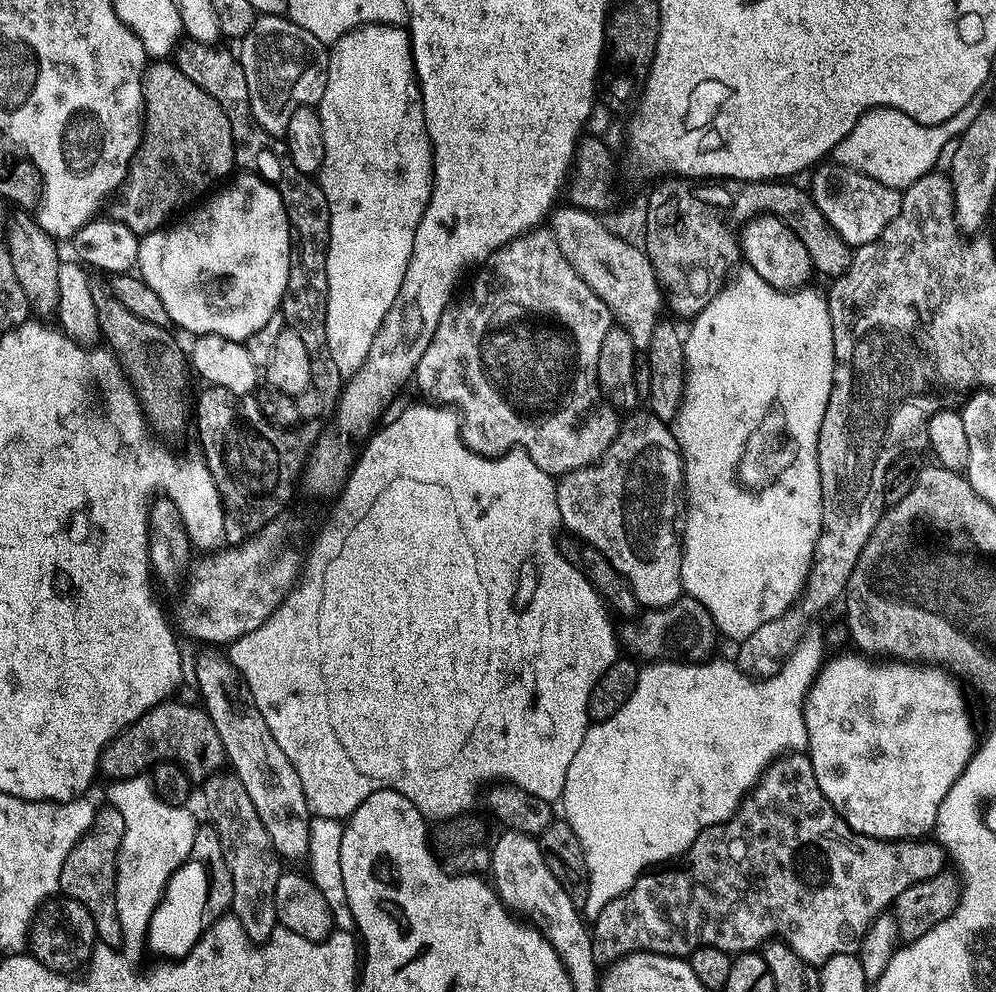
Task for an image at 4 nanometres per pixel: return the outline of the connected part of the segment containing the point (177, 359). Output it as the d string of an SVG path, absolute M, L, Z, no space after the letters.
M100 280L91 281L92 298L94 300L94 314L98 318L100 336L103 343L115 352L124 371L129 376L137 396L144 406L144 413L153 425L160 428L178 428L184 422L184 396L180 391L184 388L184 368L186 372L186 352L180 349L180 344L171 335L169 329L154 326L154 322L146 322L146 318L138 318L138 314L131 312L127 306L122 306L118 298L112 293L111 287Z

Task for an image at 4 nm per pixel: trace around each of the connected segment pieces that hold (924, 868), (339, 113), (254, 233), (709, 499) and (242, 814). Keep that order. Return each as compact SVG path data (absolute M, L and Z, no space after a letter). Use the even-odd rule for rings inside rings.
M793 752L787 756L781 756L779 760L773 760L768 765L768 769L760 775L760 780L752 787L751 792L745 796L740 804L740 808L724 824L715 824L688 847L681 856L674 860L669 860L651 870L641 872L640 877L626 890L623 896L614 898L598 914L598 918L591 925L592 949L597 965L611 966L616 961L632 952L653 952L663 956L679 956L687 958L694 950L702 946L714 946L718 950L729 954L739 954L759 949L771 938L781 938L787 941L788 945L795 950L806 962L817 966L825 964L834 954L846 954L856 952L860 946L860 939L864 936L864 931L872 925L872 919L881 915L885 910L893 907L893 901L902 894L907 887L914 886L924 879L932 879L935 875L945 871L946 853L935 839L921 838L919 840L879 840L858 834L845 820L830 806L830 802L822 794L818 786L818 778L814 778L814 766L810 758L803 752Z
M363 24L360 28L354 28L346 35L341 36L330 48L326 90L320 99L318 111L324 139L324 165L320 167L318 183L324 195L324 201L328 203L328 217L330 218L330 242L326 258L326 278L328 279L326 342L330 346L330 358L334 358L334 365L338 366L341 376L352 378L370 354L374 334L378 334L378 326L382 326L382 318L386 318L386 310L390 310L394 298L398 298L398 286L402 286L402 278L406 274L406 266L410 262L414 234L418 230L418 222L426 210L428 199L432 193L432 144L424 129L420 86L416 83L416 73L412 71L412 43L408 40L407 31L394 24Z
M236 174L233 175L223 187L224 186L225 188L222 189L221 192L213 191L211 195L203 201L205 204L202 205L197 212L190 213L185 220L178 221L179 219L177 219L171 226L157 228L156 231L148 232L145 236L140 237L138 275L140 279L146 281L150 286L150 290L154 290L154 294L158 294L158 298L162 298L162 306L166 306L166 314L170 314L172 323L177 329L179 327L185 328L186 331L192 332L191 334L195 334L196 336L214 334L222 338L247 342L254 334L254 330L262 330L262 326L266 326L266 321L273 316L275 312L280 311L280 303L284 297L286 282L290 278L292 239L290 238L290 226L286 218L284 203L273 184L268 184L261 176L255 174Z
M744 266L739 271L695 316L691 321L692 329L684 336L688 381L684 387L684 400L671 425L676 445L680 447L680 459L684 466L682 488L686 493L686 515L682 520L682 586L691 599L697 600L712 615L712 623L717 633L721 637L729 636L733 642L745 640L747 636L754 634L754 630L758 630L758 626L762 626L762 622L770 622L770 618L792 607L804 589L812 551L820 536L818 430L826 414L826 402L830 398L830 386L834 378L834 338L827 299L821 293L819 296L816 292L808 292L809 290L797 290L791 294L780 292L770 286L770 282L762 282L762 278L758 278L752 268Z
M235 774L224 775L212 776L202 785L204 804L208 807L207 819L217 832L230 881L233 882L231 915L236 917L249 941L259 946L265 944L270 934L278 927L272 898L275 883L282 873L282 861L276 855L270 836L262 826L262 820L258 818L258 810L254 810L254 802L250 802L250 794L246 794L246 786L242 786Z

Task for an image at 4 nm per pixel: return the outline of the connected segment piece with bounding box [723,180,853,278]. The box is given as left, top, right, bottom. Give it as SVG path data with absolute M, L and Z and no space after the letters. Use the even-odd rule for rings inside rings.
M736 180L736 188L732 192L732 203L727 205L726 211L723 213L724 223L729 226L740 226L749 218L767 214L769 216L777 216L782 222L786 222L786 226L790 226L790 230L794 230L794 234L798 234L798 238L802 238L802 246L806 246L806 250L812 255L812 267L817 273L820 272L827 278L835 278L845 272L852 261L853 249L846 243L830 226L830 222L824 220L822 210L818 210L818 206L813 202L811 195L807 191L804 192L800 188L795 188L792 182L745 182Z

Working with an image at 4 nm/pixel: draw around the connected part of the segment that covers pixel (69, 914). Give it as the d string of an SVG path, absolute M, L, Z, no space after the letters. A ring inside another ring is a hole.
M56 898L45 903L37 913L32 929L28 931L27 951L51 972L76 974L91 960L97 943L94 918L90 918L86 906L67 898Z

